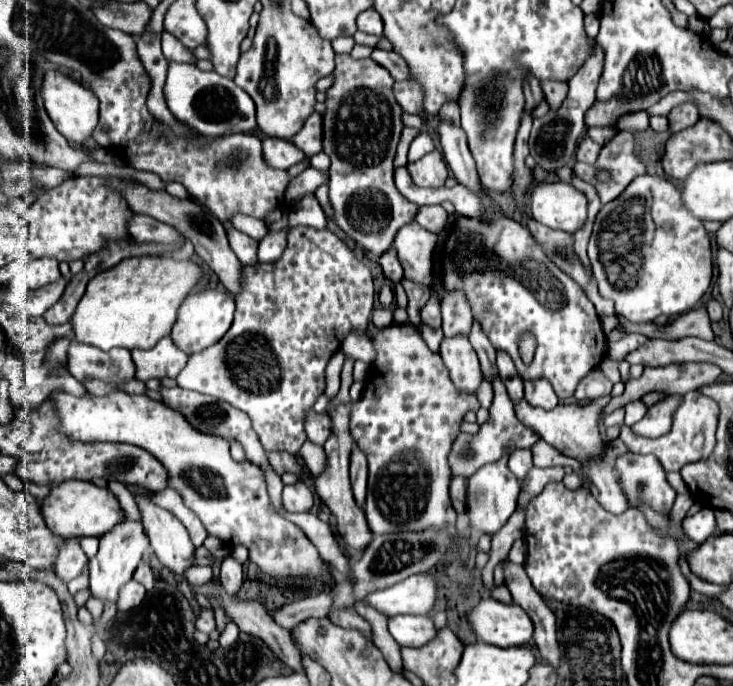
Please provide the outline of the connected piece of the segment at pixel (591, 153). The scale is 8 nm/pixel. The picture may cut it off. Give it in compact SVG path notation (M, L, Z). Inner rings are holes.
M585 135L577 147L577 161L585 161L585 163L593 165L597 161L599 151L601 151L601 145Z

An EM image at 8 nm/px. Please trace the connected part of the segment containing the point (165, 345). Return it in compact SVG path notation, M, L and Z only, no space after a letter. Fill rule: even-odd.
M169 335L159 339L151 349L133 349L131 355L137 369L135 377L139 381L147 381L151 377L177 377L187 363L187 355L175 347L175 341Z

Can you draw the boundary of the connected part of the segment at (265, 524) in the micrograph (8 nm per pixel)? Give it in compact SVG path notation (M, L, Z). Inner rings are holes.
M53 391L47 399L59 417L57 431L67 439L81 443L129 443L155 455L171 475L169 487L181 493L185 505L199 515L209 535L225 543L241 541L247 545L249 559L273 579L289 581L293 577L315 577L325 583L331 581L327 563L319 557L307 535L271 509L263 471L253 463L233 461L225 439L203 435L193 429L181 413L147 395L113 391L101 397L93 393L75 397L65 391Z

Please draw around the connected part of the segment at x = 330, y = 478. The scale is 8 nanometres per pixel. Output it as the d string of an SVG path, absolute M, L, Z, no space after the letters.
M351 403L340 405L337 411L331 411L329 417L333 419L333 435L324 444L324 450L327 456L327 467L321 475L317 475L313 479L315 492L321 501L329 507L331 515L335 517L337 521L337 532L341 535L341 539L345 541L345 545L355 551L355 553L361 553L367 543L371 541L371 531L367 527L367 521L365 521L365 513L357 507L355 499L351 489L351 483L349 483L349 459L351 459L351 447L355 447L355 441L350 434L349 421L350 421L350 407Z

